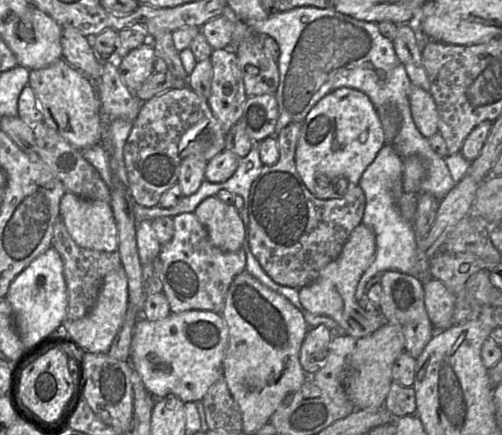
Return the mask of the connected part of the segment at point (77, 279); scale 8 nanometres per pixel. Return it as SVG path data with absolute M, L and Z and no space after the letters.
M60 215L54 223L52 246L58 251L63 262L63 274L68 295L65 320L81 319L94 306L105 276L122 265L120 254L118 251L96 251L80 247L68 233Z

